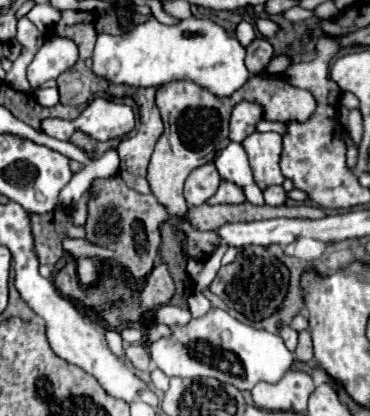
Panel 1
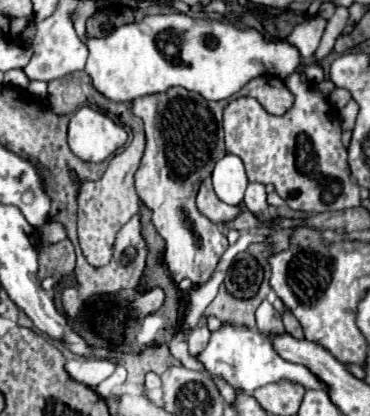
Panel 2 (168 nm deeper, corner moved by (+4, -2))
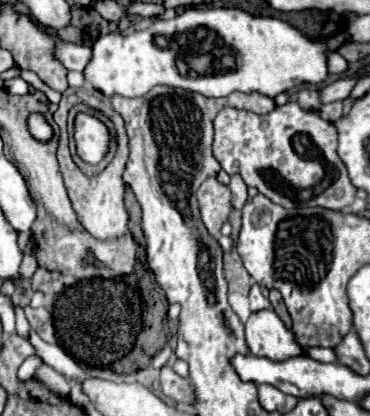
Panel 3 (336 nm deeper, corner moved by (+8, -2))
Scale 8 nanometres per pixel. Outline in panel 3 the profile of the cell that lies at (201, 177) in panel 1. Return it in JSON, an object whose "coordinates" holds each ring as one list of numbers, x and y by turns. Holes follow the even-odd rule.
{"coordinates":[[208,178,198,188,198,204,202,212,202,222,212,236,216,236,222,224,230,218,232,212,232,194,228,186,222,186,216,178]]}

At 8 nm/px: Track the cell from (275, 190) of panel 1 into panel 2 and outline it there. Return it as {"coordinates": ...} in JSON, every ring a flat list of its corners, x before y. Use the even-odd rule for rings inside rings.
{"coordinates":[[248,184,246,194,244,194,244,206,246,206,250,212,254,212,254,214,264,212,264,210,268,208,264,184]]}

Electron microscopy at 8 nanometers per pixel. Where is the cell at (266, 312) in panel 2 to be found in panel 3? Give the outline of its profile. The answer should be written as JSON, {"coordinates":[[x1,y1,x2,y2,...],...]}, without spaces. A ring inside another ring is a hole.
{"coordinates":[[254,284,252,290,250,290,250,310,260,312,260,310,266,310,266,308,270,308,270,302,268,302,268,298,262,296,260,286]]}

